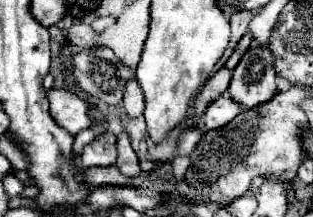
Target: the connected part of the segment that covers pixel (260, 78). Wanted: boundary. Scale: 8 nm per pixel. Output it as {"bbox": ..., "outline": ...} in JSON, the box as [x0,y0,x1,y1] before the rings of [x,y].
{"bbox":[228,46,276,108],"outline":[[[250,46],[232,70],[228,94],[246,108],[260,106],[276,94],[274,56],[268,46]]]}

